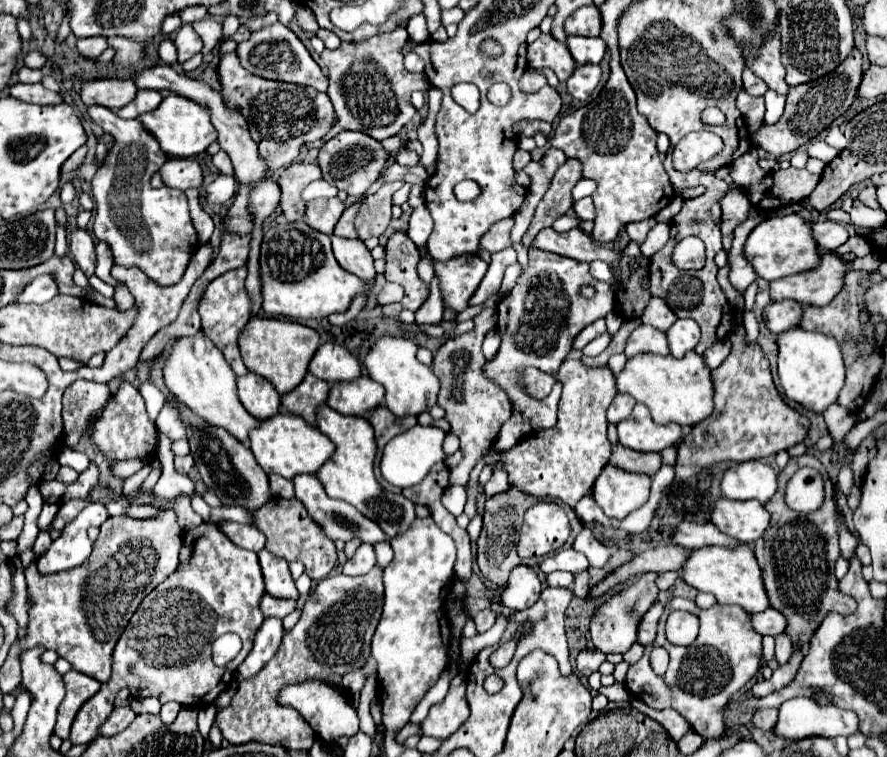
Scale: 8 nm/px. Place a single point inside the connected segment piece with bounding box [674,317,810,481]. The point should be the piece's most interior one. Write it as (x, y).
(750, 420)

